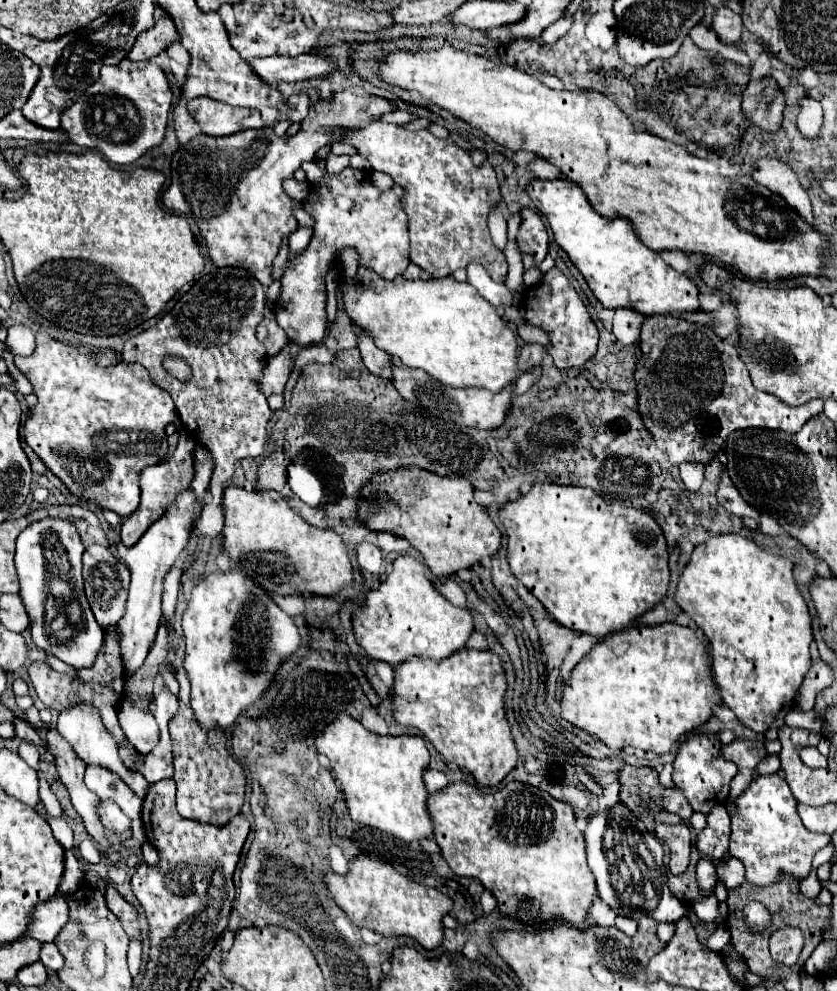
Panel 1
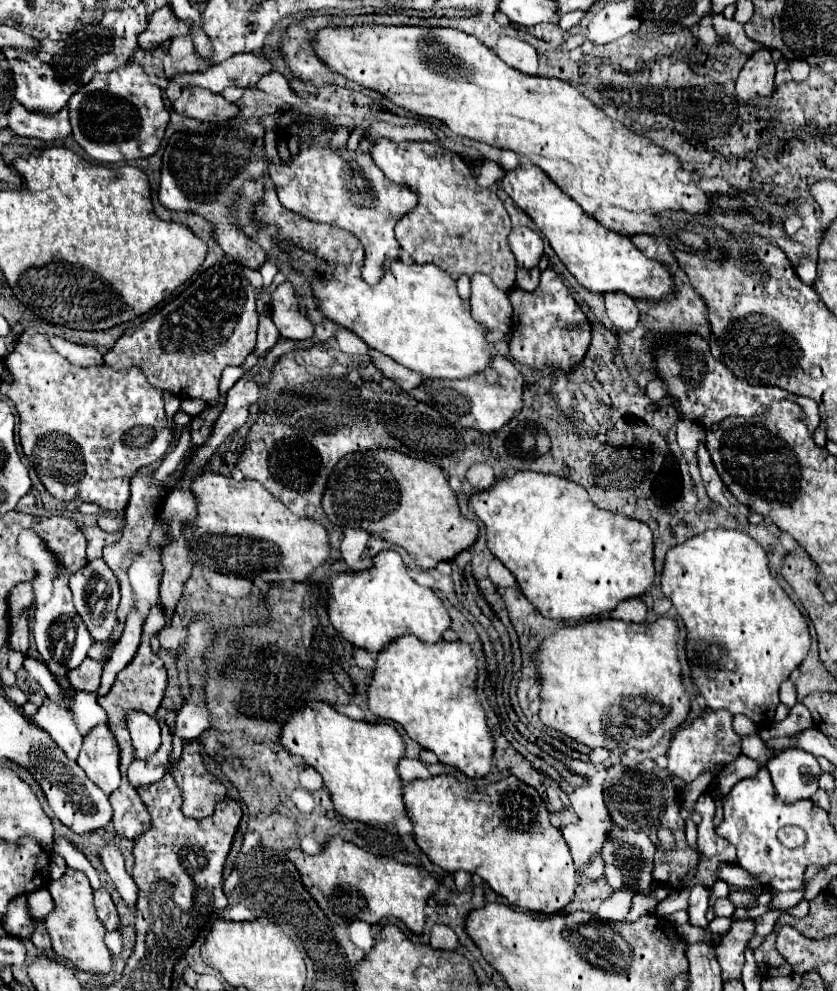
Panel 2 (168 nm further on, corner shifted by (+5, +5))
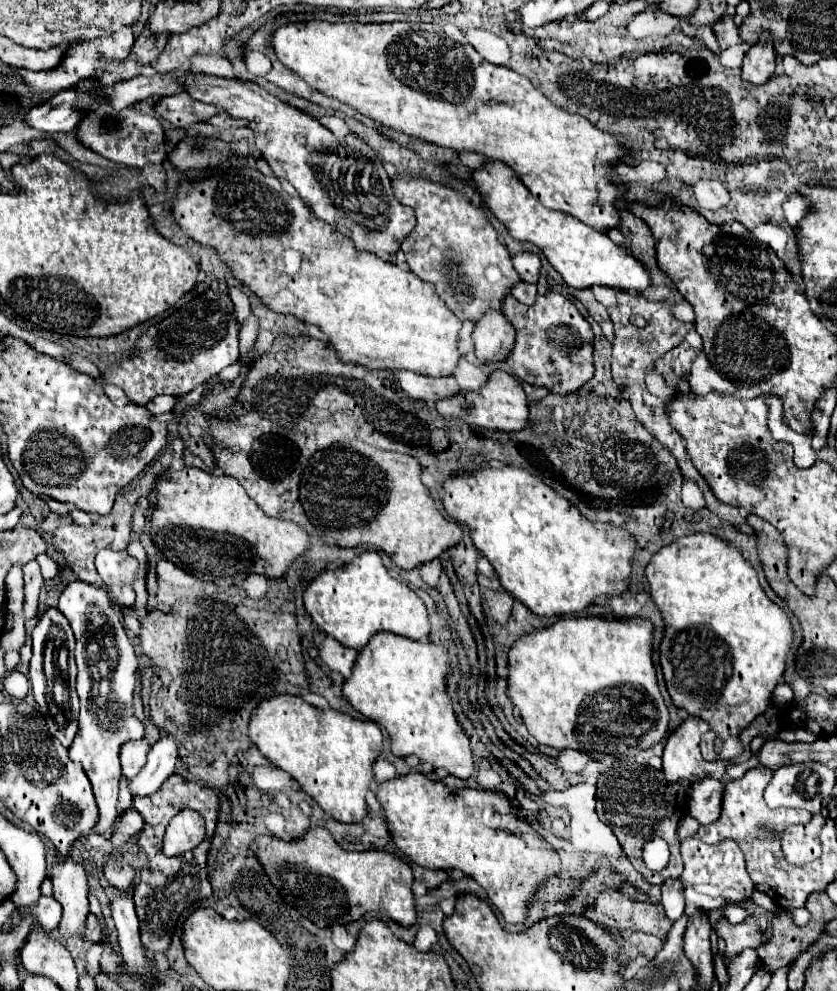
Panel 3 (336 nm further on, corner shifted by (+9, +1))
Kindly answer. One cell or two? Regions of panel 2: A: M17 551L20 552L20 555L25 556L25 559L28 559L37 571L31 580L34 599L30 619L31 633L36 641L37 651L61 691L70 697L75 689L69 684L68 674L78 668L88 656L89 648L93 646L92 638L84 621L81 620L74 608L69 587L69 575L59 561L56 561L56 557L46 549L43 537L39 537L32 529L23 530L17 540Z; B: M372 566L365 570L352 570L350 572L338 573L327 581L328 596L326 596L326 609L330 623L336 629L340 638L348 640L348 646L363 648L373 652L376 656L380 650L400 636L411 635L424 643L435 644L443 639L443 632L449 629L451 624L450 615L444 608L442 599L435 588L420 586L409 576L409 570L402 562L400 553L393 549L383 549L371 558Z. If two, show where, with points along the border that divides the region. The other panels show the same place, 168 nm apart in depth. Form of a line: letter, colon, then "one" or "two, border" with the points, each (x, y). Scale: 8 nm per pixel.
A: one
B: one

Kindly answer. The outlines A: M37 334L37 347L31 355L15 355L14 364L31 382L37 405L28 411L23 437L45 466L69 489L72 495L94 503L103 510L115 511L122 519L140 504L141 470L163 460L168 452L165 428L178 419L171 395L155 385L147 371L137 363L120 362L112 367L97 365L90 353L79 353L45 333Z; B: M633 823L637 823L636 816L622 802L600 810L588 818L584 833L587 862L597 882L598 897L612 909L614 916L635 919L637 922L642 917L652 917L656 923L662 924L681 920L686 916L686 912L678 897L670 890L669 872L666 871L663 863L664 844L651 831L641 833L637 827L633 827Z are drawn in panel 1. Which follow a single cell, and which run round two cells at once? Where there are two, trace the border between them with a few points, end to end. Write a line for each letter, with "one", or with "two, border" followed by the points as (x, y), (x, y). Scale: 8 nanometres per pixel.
A: one
B: one

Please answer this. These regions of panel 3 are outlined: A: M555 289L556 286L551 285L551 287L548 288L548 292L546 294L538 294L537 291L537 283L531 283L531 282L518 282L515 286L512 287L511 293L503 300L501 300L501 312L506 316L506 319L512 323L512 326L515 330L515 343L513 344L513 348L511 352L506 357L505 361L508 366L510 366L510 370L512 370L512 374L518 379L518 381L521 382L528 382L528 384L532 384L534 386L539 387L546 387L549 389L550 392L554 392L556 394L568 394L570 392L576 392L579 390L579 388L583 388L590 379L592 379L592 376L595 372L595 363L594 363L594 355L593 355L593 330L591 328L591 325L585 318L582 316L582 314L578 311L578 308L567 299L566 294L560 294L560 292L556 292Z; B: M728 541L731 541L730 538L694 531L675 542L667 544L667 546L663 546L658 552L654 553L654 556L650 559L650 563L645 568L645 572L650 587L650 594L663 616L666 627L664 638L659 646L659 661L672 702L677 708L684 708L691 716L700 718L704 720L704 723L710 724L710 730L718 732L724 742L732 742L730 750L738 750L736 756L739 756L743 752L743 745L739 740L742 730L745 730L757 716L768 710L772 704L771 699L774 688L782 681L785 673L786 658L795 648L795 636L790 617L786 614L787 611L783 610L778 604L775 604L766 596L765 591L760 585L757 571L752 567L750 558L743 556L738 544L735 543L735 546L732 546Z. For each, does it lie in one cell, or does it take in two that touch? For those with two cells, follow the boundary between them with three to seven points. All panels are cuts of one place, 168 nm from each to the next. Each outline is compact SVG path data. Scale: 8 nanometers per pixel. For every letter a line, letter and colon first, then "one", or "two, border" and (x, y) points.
A: two, border (537, 293), (535, 300), (530, 304), (522, 303), (509, 294)
B: one

